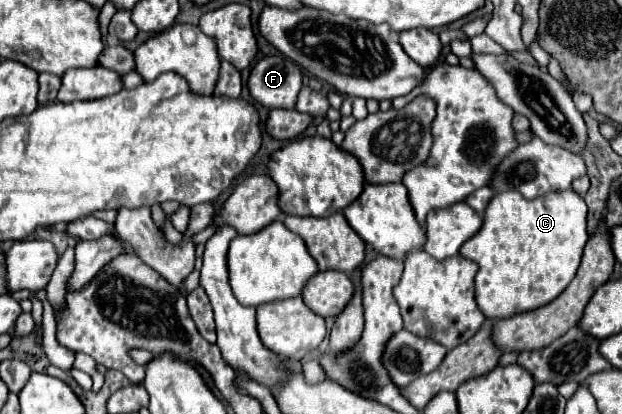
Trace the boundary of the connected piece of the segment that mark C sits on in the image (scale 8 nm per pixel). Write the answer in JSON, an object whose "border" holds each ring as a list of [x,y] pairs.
{"border":[[[565,190],[535,200],[525,200],[519,192],[501,192],[489,202],[481,230],[459,252],[479,266],[475,276],[479,308],[487,318],[499,320],[555,300],[573,280],[587,240],[587,204],[577,192]]]}

